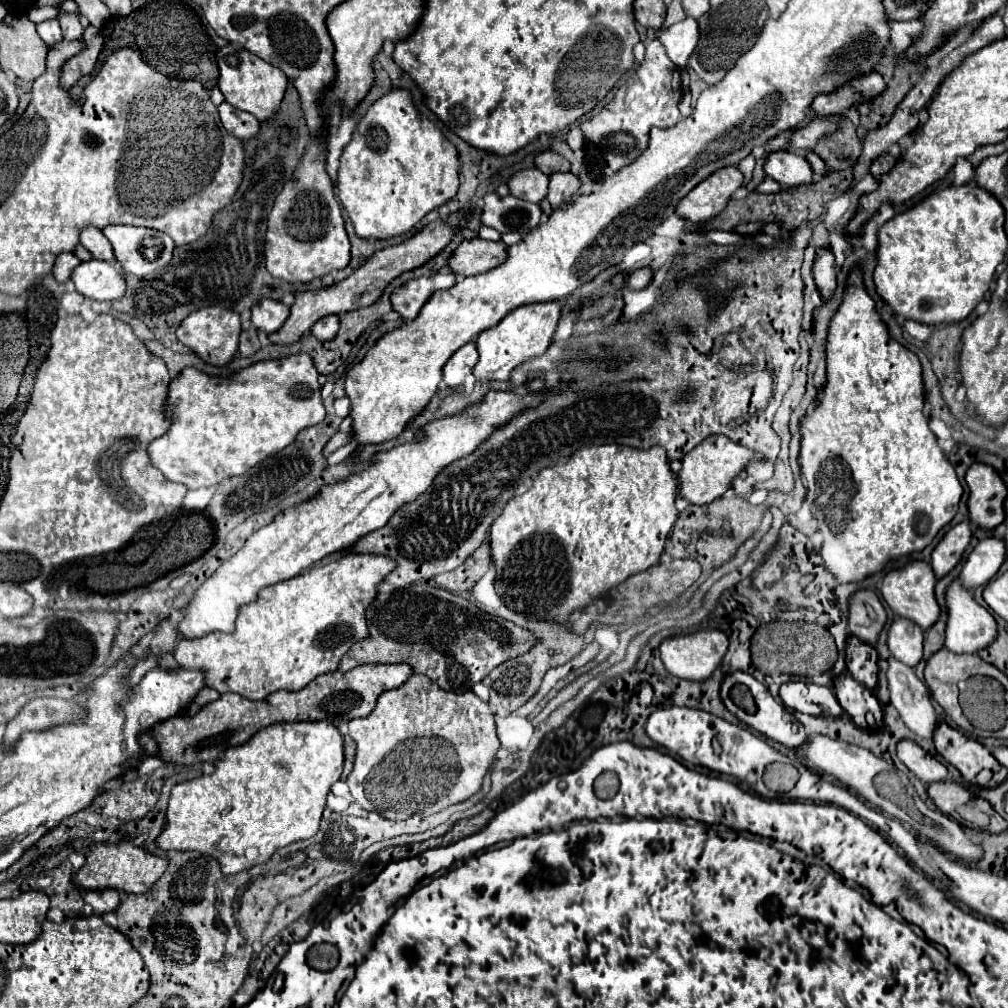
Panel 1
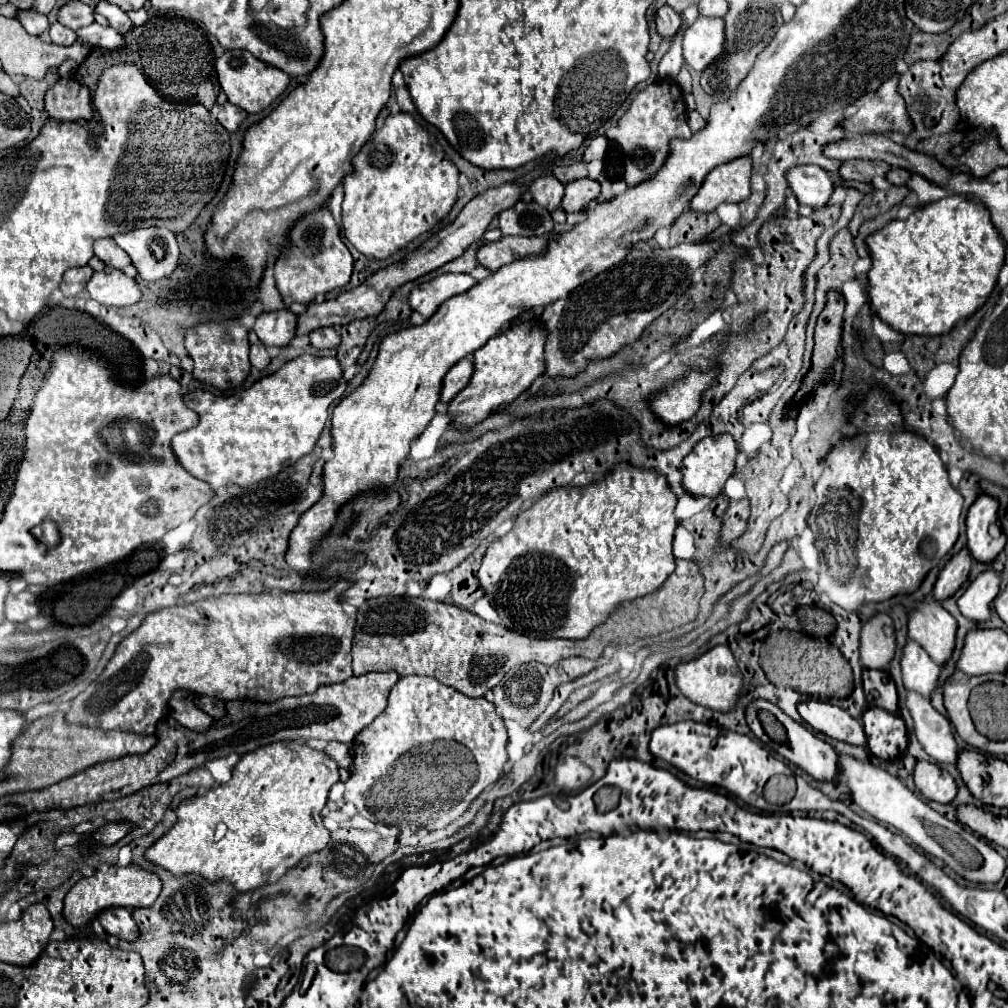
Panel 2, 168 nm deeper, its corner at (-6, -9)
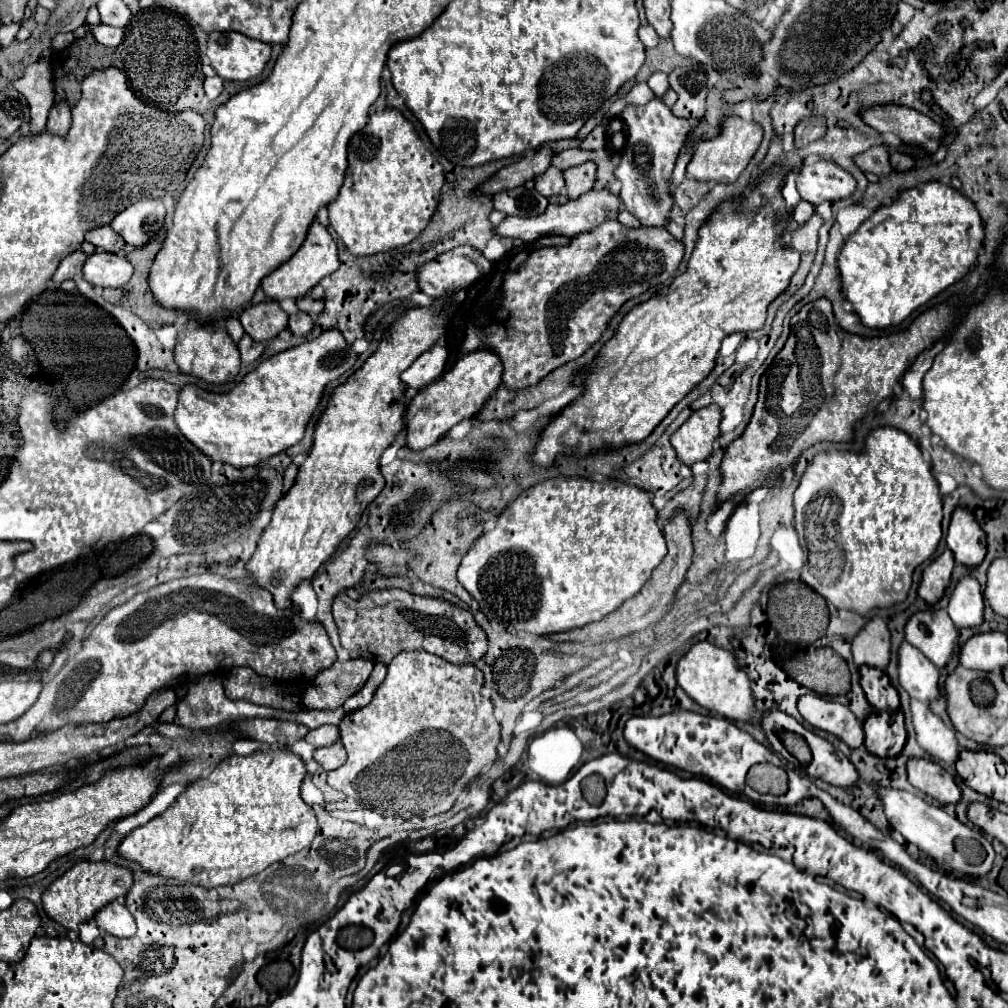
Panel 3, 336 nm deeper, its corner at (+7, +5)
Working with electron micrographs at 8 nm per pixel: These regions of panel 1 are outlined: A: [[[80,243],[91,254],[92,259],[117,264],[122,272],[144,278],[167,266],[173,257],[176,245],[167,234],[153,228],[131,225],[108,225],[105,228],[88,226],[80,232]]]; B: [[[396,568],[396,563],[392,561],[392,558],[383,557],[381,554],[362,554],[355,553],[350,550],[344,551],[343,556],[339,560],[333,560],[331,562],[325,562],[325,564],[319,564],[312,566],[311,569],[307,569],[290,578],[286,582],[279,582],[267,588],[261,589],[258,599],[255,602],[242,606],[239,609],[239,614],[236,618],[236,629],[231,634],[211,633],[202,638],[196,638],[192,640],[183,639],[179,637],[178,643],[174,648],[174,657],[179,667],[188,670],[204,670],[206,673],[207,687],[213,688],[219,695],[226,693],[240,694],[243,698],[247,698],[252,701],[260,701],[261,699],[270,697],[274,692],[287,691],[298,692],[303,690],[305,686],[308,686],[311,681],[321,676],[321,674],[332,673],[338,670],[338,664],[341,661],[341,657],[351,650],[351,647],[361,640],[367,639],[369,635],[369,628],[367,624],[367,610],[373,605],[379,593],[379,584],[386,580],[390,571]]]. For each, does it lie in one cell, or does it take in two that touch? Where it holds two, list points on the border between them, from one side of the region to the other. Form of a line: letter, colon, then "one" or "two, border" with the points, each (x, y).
A: two, border (102, 229), (102, 233), (110, 244), (116, 263)
B: one

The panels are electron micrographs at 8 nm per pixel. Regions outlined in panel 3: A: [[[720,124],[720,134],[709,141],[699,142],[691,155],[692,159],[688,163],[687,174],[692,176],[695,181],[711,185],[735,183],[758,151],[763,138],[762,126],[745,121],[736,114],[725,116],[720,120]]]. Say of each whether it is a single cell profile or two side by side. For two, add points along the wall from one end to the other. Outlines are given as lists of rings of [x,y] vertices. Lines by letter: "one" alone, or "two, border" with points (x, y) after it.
A: one

